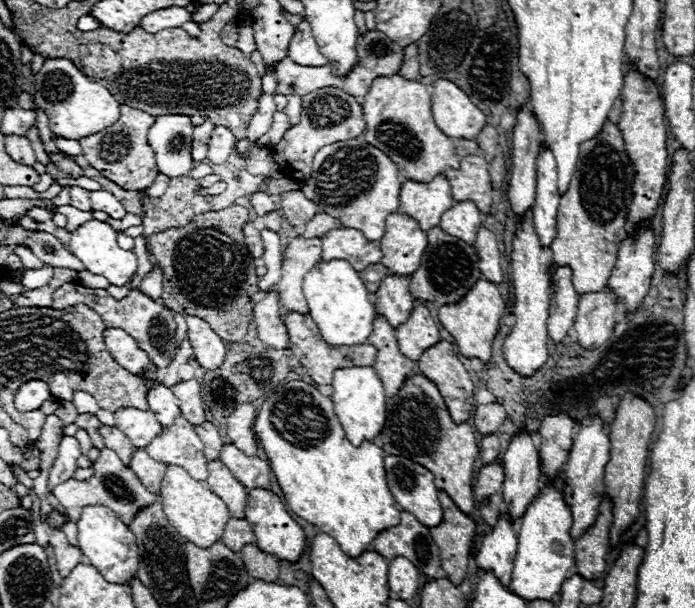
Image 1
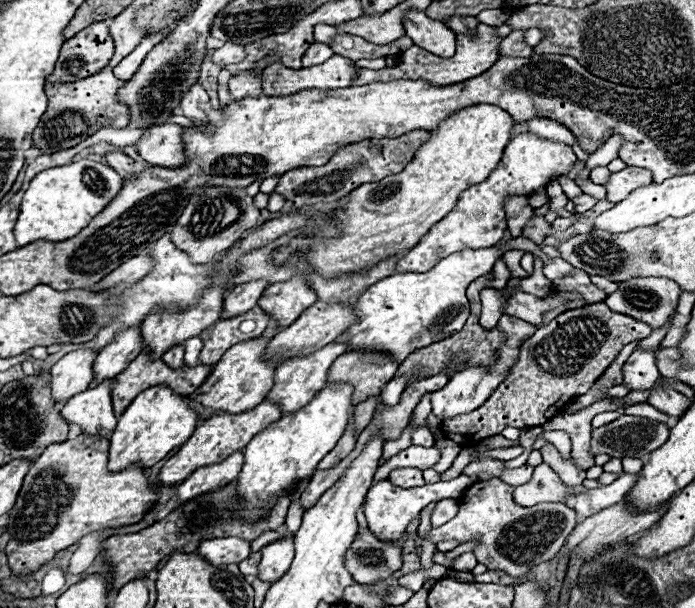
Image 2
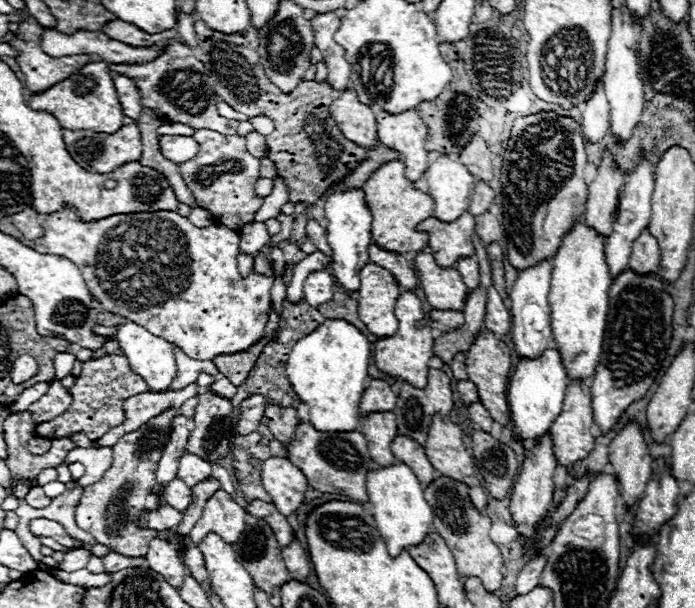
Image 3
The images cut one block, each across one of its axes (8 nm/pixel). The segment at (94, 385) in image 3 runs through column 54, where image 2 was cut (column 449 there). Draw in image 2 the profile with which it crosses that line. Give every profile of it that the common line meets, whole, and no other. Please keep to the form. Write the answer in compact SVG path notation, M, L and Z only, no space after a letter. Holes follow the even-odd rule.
M604 302L568 310L544 328L538 328L538 332L522 344L518 362L492 398L468 414L442 420L440 430L458 444L478 444L484 438L500 434L508 426L520 430L540 426L556 414L562 414L564 404L572 398L586 394L626 344L642 340L650 332L652 328L648 324L612 312ZM566 330L578 336L566 336Z

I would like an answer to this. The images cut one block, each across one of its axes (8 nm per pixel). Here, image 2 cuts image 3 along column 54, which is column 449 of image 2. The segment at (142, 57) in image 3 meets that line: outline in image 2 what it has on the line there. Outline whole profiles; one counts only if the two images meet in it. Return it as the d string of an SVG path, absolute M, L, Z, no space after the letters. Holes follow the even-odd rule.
M410 10L404 20L404 30L416 46L436 56L453 56L456 52L456 34L438 20L428 20L424 12Z

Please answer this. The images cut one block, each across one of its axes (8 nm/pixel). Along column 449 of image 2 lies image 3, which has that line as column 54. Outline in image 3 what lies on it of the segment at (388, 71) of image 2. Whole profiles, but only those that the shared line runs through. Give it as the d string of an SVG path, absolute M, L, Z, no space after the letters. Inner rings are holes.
M30 16L20 24L20 32L8 42L10 46L18 48L18 56L16 56L16 64L20 66L22 74L26 76L26 88L28 92L44 92L46 88L52 88L54 84L58 84L58 80L64 80L66 76L72 76L74 72L78 72L84 64L90 62L88 54L78 54L78 56L62 56L62 58L52 58L48 54L42 52L40 46L40 34L42 34L42 26Z

